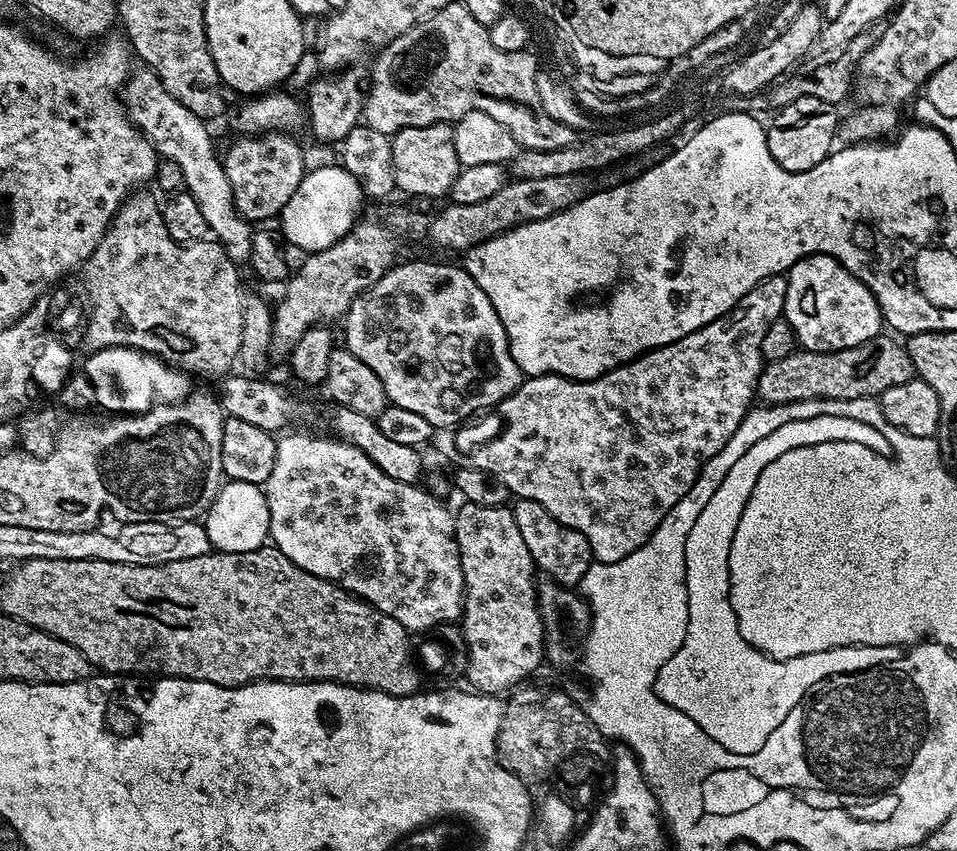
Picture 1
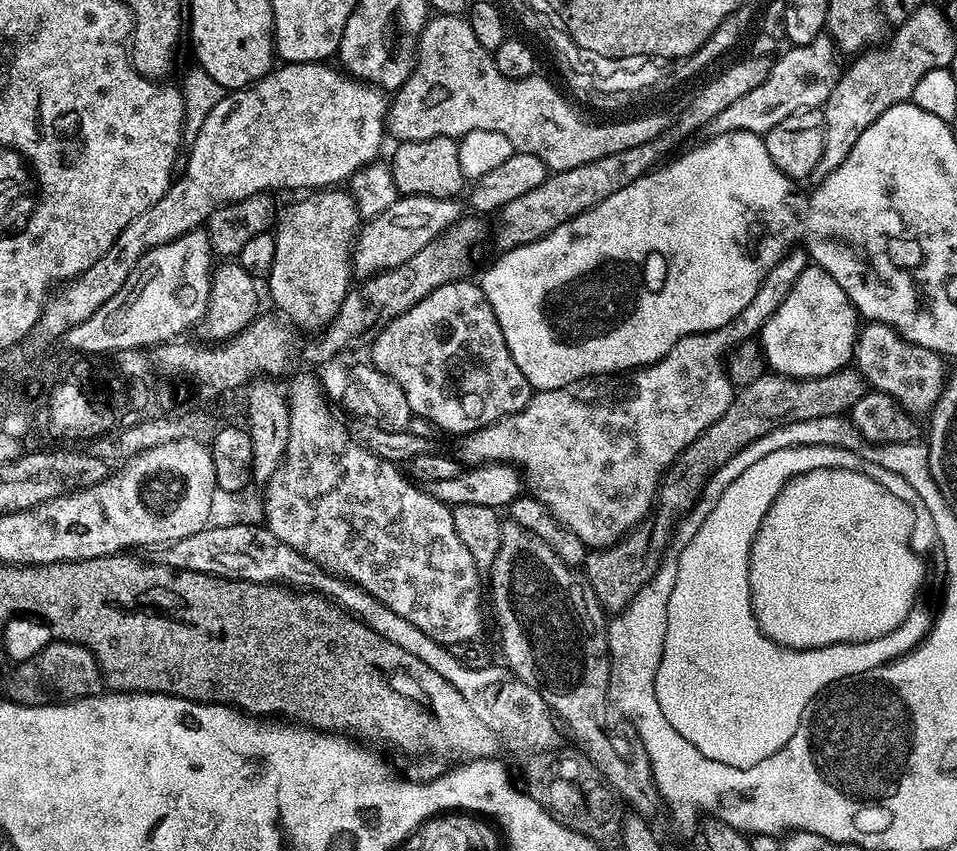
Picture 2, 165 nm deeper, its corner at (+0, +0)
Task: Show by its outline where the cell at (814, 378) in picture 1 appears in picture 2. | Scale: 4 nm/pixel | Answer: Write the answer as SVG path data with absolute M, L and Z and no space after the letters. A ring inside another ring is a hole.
M855 367L839 368L834 374L811 376L800 380L796 376L765 374L756 381L741 387L733 395L730 406L714 426L710 426L678 457L664 474L660 482L658 503L654 508L656 525L648 532L648 540L640 536L637 540L625 539L619 544L603 550L589 551L582 565L586 583L605 609L621 610L636 596L659 567L662 553L668 547L678 521L698 502L700 491L711 476L734 454L747 444L770 434L776 428L793 420L830 418L851 413L852 407L866 391L866 381Z

